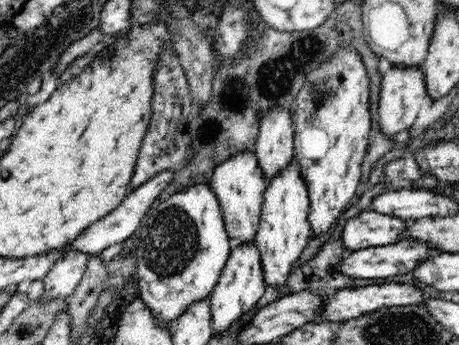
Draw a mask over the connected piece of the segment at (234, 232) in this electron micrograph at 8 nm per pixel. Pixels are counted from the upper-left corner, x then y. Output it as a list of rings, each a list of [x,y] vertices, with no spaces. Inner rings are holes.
[[[245,150],[221,162],[213,170],[209,186],[219,202],[224,229],[233,245],[244,246],[244,244],[252,243],[260,226],[261,209],[267,190],[264,173],[258,165],[254,152]]]

